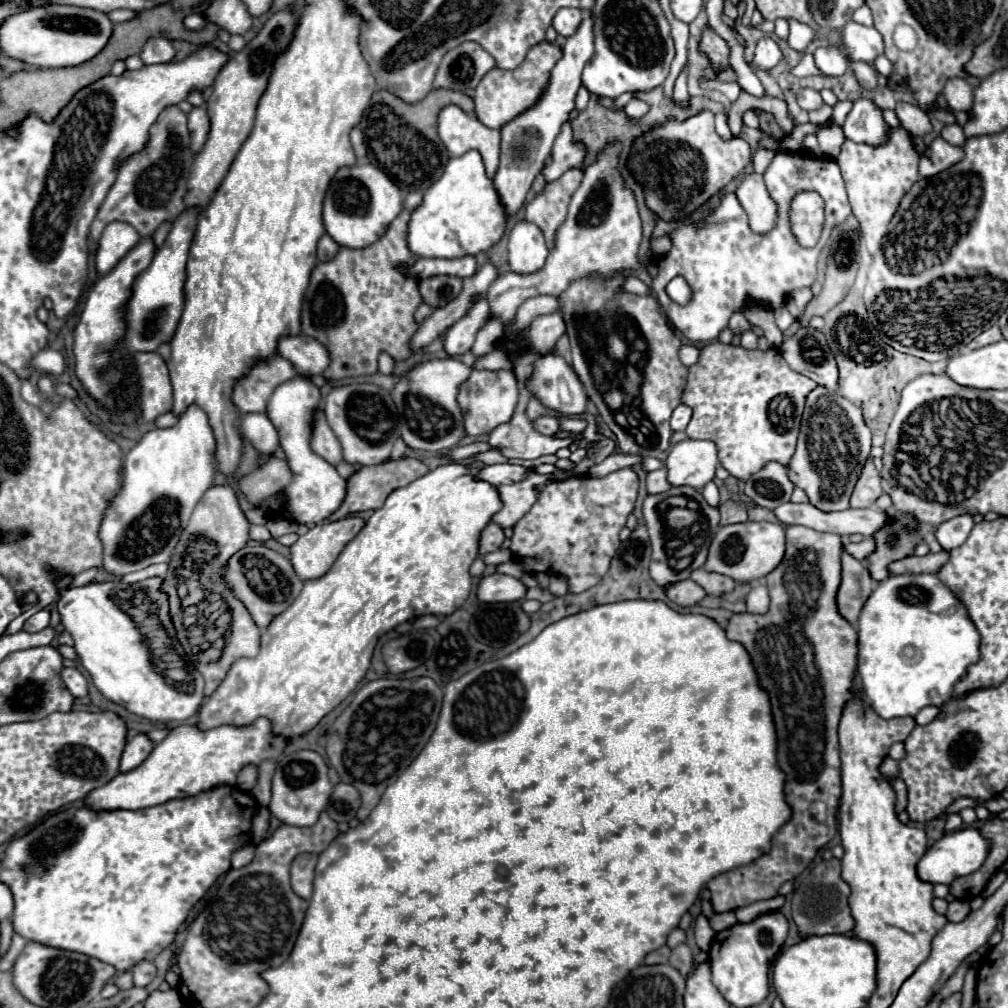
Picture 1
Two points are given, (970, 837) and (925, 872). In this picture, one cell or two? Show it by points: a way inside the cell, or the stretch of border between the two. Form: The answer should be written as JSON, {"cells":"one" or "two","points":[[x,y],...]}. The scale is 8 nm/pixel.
{"cells":"one","points":[[960,856],[951,861]]}

